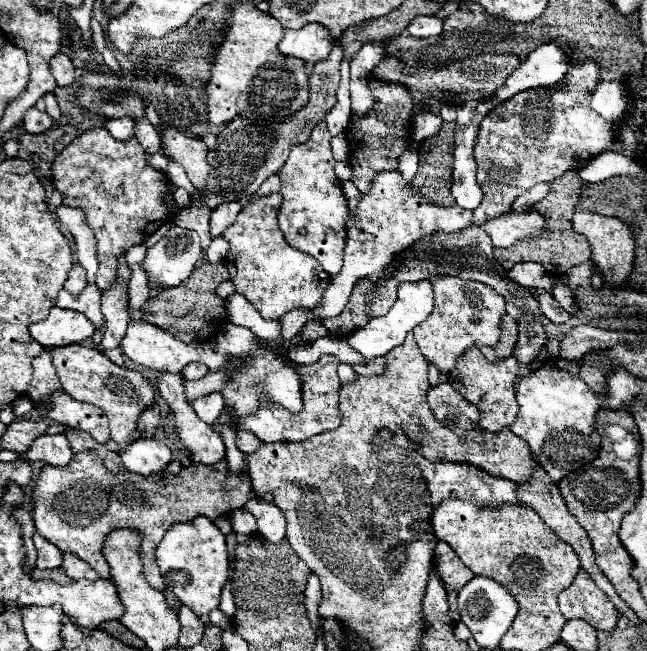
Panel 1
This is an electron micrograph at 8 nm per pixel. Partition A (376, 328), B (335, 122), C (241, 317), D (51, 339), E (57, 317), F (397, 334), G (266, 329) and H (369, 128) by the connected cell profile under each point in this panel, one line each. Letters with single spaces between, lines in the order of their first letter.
A F
B
C G
D E
H

